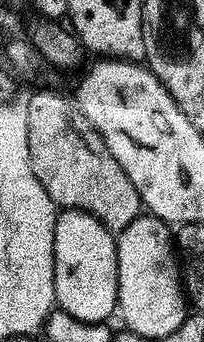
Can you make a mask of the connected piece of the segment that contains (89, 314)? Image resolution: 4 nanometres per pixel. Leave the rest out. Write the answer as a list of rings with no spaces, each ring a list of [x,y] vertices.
[[[64,210],[56,217],[55,233],[55,272],[56,272],[56,302],[59,311],[72,316],[79,324],[108,324],[111,316],[118,312],[118,301],[120,299],[120,261],[118,259],[118,244],[114,239],[113,233],[109,232],[95,216],[88,212],[78,212],[75,210]]]

